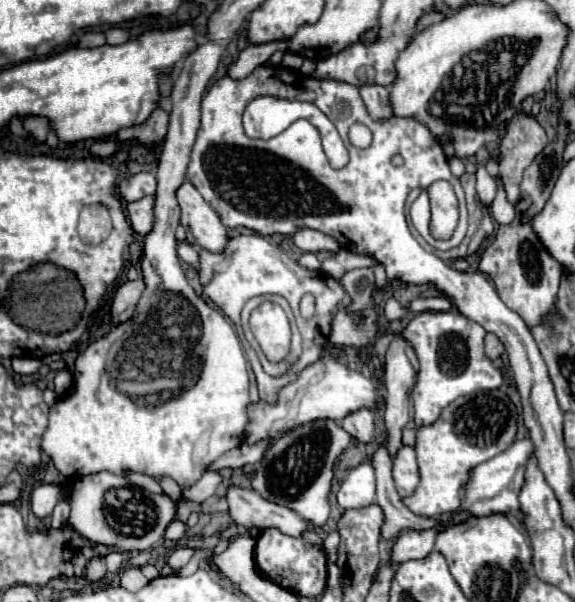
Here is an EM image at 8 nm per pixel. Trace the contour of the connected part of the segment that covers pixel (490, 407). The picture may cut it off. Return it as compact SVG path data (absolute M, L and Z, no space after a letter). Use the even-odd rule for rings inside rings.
M480 390L478 394L470 394L466 398L458 398L452 402L446 412L438 418L438 422L430 426L422 426L416 430L416 458L418 458L418 468L420 468L420 484L418 490L410 498L404 498L402 502L406 508L410 508L418 516L438 516L438 514L448 514L460 506L460 486L468 480L468 474L474 466L480 462L486 462L506 450L514 436L516 436L516 420L518 420L518 410L512 404L512 400L506 396L502 390Z

